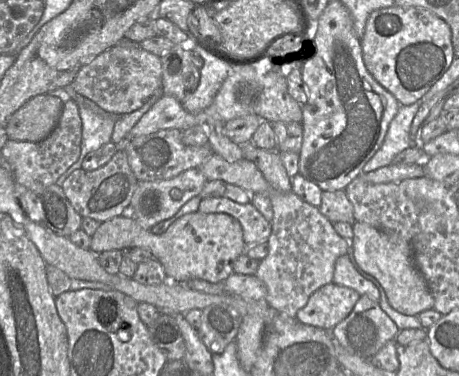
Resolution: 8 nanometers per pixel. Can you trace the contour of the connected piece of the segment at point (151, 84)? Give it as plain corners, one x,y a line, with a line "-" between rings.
114,45
84,65
71,86
109,114
128,114
139,109
155,93
162,92
161,60
141,47

